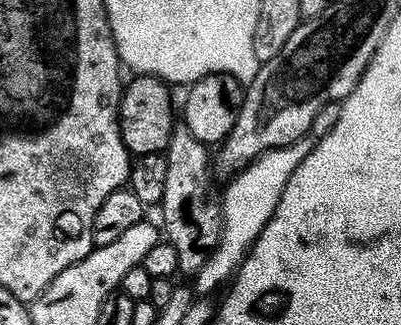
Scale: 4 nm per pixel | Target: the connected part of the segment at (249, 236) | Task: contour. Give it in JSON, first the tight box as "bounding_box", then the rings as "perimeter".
{"bounding_box":[192,147,306,299],"perimeter":[[[302,147],[269,149],[267,153],[262,153],[255,161],[251,161],[233,174],[234,181],[227,183],[226,194],[221,194],[220,197],[222,237],[204,263],[204,267],[200,267],[200,271],[192,277],[192,289],[199,298],[206,299],[214,295],[210,293],[216,292],[218,288],[221,290],[237,273],[238,266],[250,252],[260,231],[264,231],[268,219],[272,219],[276,203],[280,203],[280,195],[284,195],[284,187],[292,171],[296,171],[306,152]]]}

